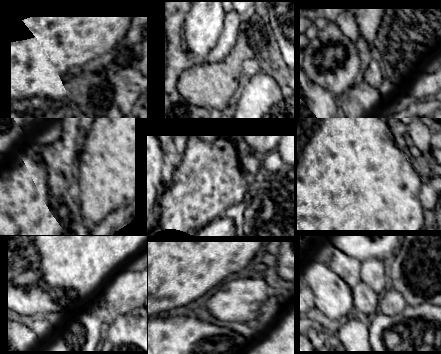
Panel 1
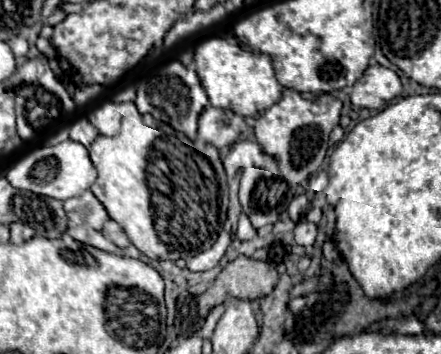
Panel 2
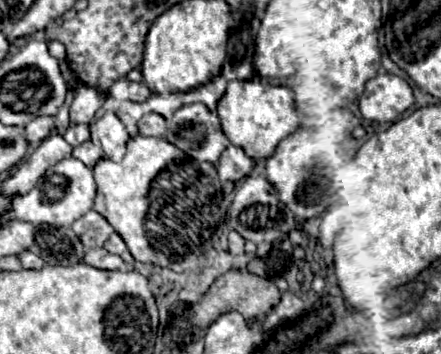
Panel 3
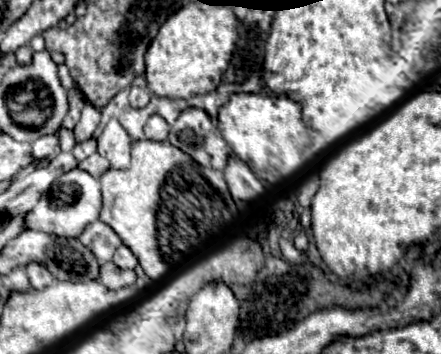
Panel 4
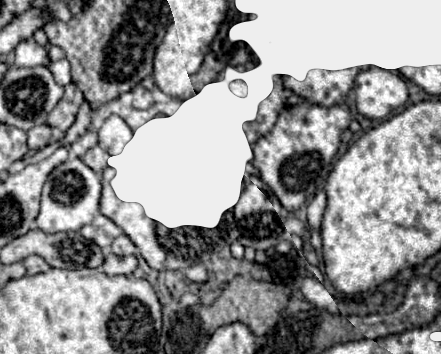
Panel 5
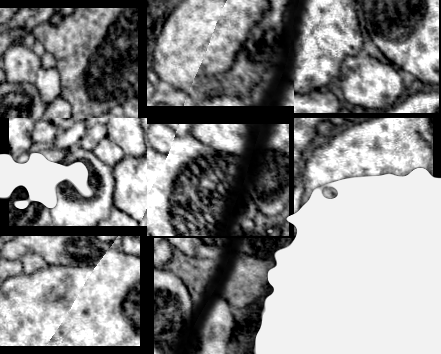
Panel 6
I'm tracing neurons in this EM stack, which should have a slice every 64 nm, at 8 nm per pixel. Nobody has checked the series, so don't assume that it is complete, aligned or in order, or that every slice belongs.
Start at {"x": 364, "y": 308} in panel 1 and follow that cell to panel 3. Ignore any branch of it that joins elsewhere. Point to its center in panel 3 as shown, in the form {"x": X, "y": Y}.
{"x": 78, "y": 134}

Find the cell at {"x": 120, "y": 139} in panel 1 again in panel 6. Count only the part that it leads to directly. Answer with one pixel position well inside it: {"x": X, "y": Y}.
{"x": 199, "y": 39}

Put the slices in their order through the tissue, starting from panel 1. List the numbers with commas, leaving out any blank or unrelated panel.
1, 2, 3, 4, 5, 6

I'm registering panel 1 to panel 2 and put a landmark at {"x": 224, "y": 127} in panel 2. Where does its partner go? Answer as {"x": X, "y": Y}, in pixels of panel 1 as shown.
{"x": 362, "y": 101}

